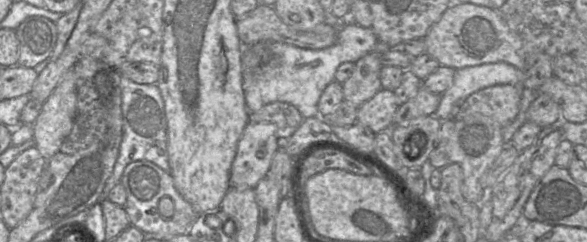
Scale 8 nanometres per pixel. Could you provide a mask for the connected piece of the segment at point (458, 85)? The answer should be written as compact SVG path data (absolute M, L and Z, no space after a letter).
M506 62L456 69L453 84L441 94L440 104L434 115L444 121L454 114L469 95L494 85L520 83L523 78L524 72Z

